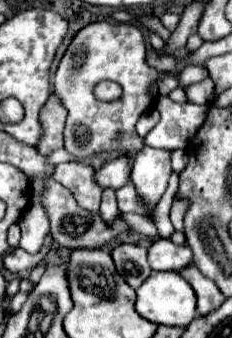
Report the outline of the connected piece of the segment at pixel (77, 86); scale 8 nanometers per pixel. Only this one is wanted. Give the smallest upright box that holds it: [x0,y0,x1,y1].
[53,21,159,165]

